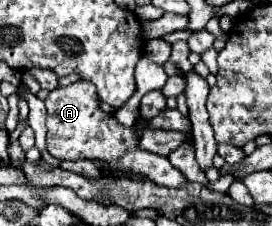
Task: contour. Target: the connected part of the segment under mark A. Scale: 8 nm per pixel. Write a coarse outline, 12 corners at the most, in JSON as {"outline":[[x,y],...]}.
{"outline":[[89,81],[53,89],[47,151],[101,159],[165,187],[185,185],[167,157],[99,109]]}

